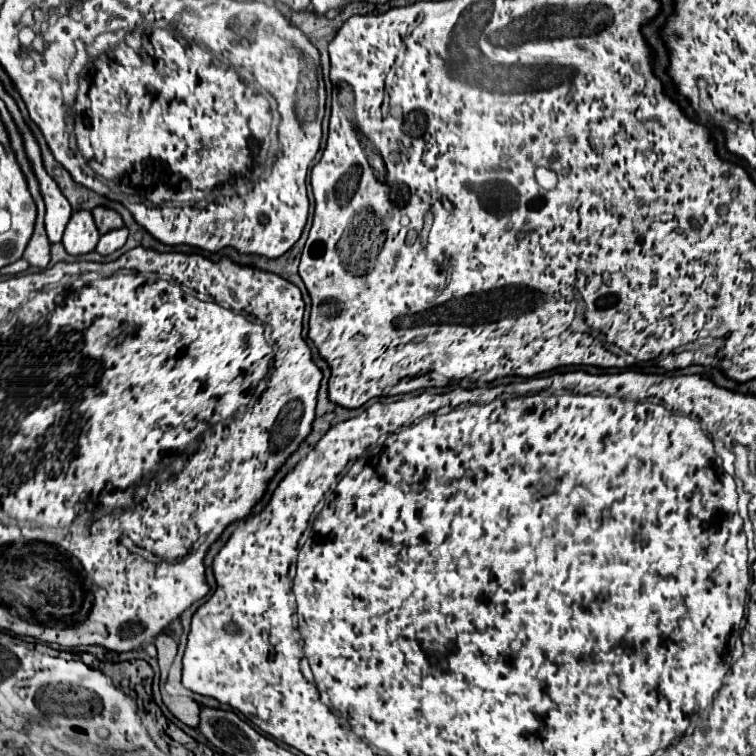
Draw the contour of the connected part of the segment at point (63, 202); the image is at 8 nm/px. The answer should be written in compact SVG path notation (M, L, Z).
M40 168L36 172L36 176L38 176L40 190L42 190L42 196L44 196L44 202L46 202L46 234L48 234L48 240L60 242L64 228L66 228L66 224L72 216L70 202L62 194L56 180L44 168Z

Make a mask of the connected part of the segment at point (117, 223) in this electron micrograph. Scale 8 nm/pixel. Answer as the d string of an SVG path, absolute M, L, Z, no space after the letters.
M96 206L96 208L92 210L92 216L94 216L94 220L96 220L96 226L98 226L100 234L124 226L122 216L120 216L116 210L106 208L106 206Z

